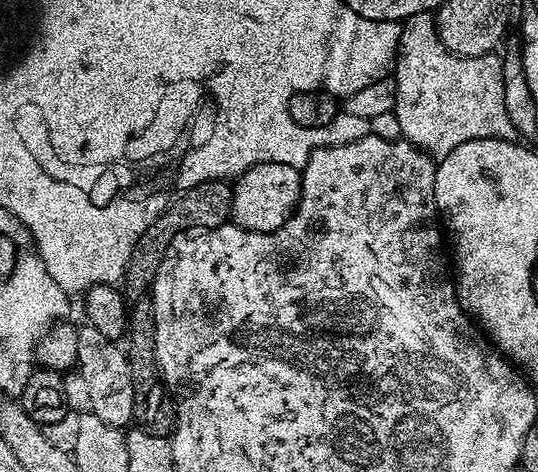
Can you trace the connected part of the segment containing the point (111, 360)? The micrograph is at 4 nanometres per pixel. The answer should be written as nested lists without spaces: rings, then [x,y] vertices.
[[[85,323],[78,331],[76,364],[88,387],[87,407],[95,416],[102,418],[104,424],[121,430],[127,429],[138,411],[138,401],[125,349],[117,341],[108,340],[106,334],[94,330],[94,326]]]

